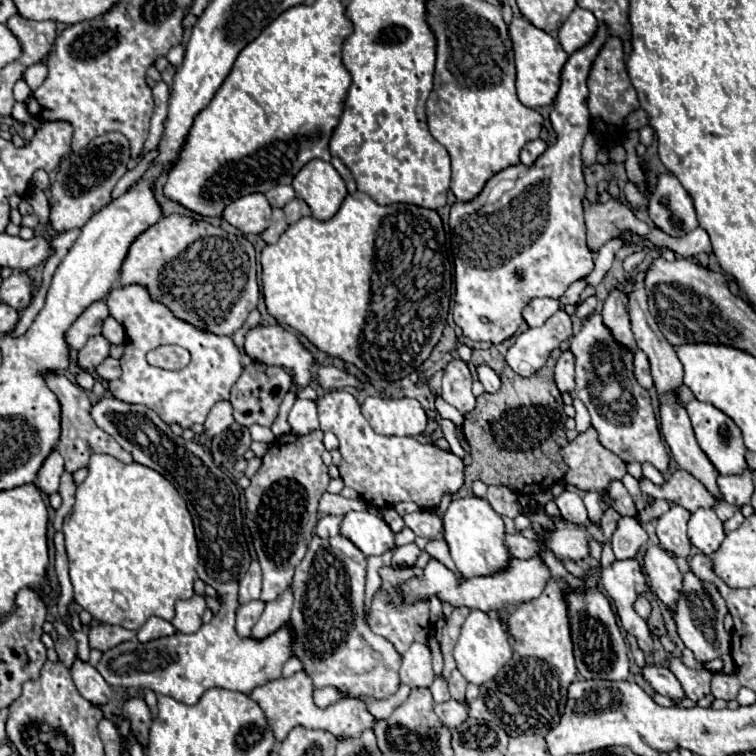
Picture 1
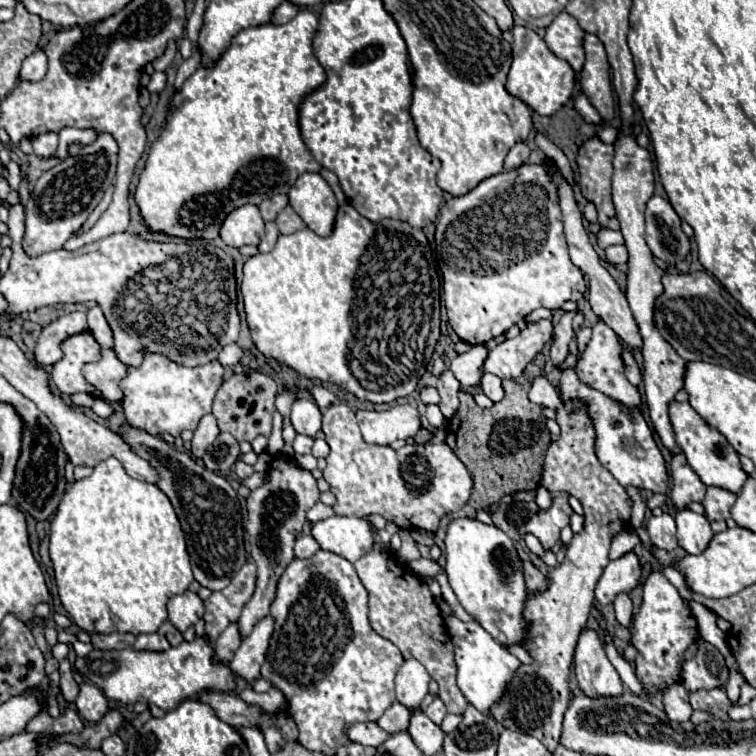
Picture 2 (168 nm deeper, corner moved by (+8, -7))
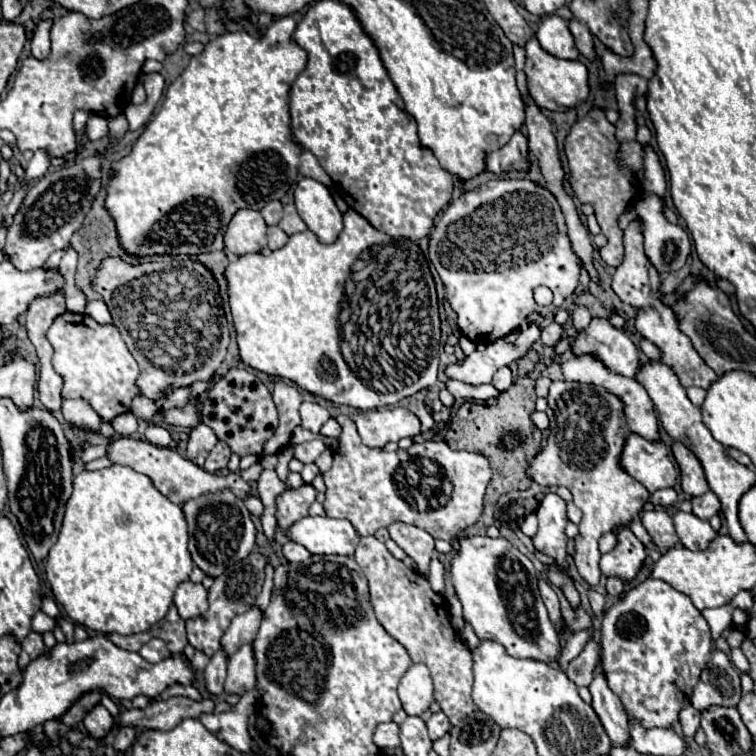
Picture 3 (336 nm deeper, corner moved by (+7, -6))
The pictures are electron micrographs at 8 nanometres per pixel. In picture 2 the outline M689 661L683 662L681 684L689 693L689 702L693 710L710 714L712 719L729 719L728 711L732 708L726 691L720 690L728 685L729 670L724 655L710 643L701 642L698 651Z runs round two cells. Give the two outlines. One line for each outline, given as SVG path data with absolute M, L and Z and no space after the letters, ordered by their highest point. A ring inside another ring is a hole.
M701 642L698 651L695 652L689 661L683 662L681 672L681 684L686 688L688 693L694 693L699 690L715 690L721 689L728 685L729 682L729 670L726 667L724 655L718 651L715 646L710 643Z
M720 689L689 693L689 702L693 710L704 710L712 719L729 719L728 711L733 706L726 691Z

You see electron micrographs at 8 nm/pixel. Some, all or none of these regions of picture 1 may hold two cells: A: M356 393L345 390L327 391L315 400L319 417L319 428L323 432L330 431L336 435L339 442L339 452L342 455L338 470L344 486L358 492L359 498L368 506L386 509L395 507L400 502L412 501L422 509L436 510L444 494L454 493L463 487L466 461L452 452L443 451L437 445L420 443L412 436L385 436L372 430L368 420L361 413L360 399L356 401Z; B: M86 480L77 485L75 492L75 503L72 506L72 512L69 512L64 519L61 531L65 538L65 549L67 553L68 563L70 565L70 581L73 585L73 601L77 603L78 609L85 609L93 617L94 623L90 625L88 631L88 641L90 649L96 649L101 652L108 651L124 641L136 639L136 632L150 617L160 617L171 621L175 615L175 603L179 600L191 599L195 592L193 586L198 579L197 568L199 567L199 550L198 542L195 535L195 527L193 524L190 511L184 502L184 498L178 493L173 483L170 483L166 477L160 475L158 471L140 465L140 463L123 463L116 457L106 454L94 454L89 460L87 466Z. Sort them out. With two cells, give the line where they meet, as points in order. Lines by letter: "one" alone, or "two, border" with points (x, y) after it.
A: one
B: two, border (94, 622), (121, 625), (132, 629), (135, 633)

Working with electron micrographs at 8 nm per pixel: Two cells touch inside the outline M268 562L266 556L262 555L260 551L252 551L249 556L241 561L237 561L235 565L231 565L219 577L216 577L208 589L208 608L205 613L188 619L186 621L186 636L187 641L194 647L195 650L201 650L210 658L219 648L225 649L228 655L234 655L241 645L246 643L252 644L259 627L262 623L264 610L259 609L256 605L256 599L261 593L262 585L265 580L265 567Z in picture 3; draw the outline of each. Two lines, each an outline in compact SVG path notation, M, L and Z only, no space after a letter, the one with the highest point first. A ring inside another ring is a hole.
M252 551L249 556L235 565L231 565L219 577L216 577L208 589L208 608L205 613L186 621L187 641L195 650L201 650L210 658L221 648L221 639L229 629L232 619L240 613L245 613L249 607L256 604L265 580L265 567L268 562L260 551Z
M256 604L249 607L249 610L245 610L245 613L236 615L221 639L221 648L231 656L241 648L241 645L252 644L262 623L263 615L264 610L259 609Z

